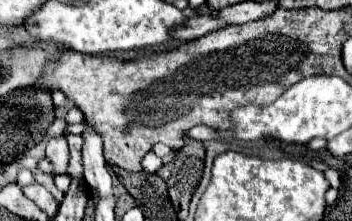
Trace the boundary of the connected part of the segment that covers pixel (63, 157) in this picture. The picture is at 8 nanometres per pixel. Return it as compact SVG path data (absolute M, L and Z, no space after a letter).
M52 138L46 146L46 158L52 164L52 174L66 174L68 168L68 142L66 138Z

